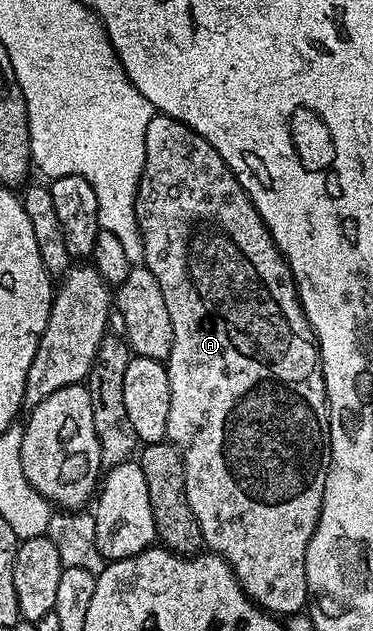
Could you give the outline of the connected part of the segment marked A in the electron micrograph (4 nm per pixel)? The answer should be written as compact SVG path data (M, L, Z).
M162 114L155 115L145 130L145 166L139 179L137 200L141 205L139 233L143 236L143 264L153 274L153 278L157 278L157 286L161 286L161 295L164 296L165 306L169 310L169 322L173 322L173 346L165 361L169 374L167 440L178 448L183 459L185 494L189 498L189 506L193 506L193 518L197 518L201 526L204 545L230 566L239 579L243 592L252 597L260 608L272 614L304 611L309 604L307 547L323 508L331 439L319 346L299 301L295 279L291 277L289 266L283 261L279 247L273 242L261 214L257 214L253 202L245 194L241 182L237 182L233 170L225 166L221 154L217 154L217 150L213 150L213 146L209 146L209 142L205 142L201 134Z

